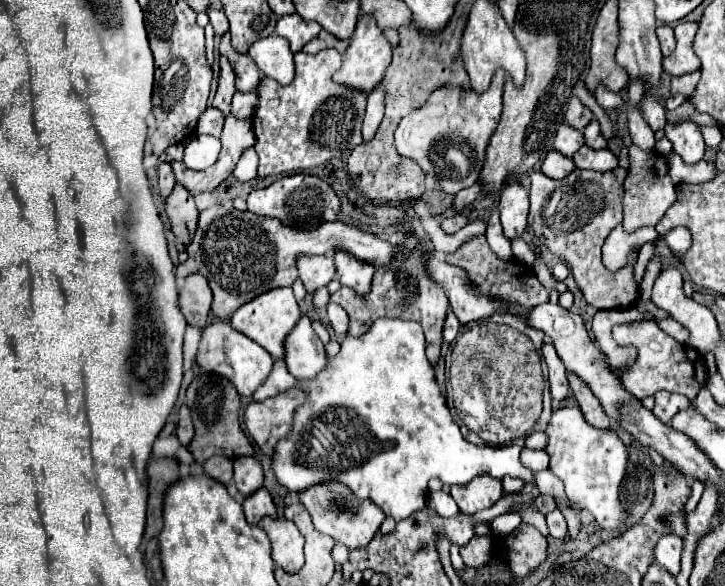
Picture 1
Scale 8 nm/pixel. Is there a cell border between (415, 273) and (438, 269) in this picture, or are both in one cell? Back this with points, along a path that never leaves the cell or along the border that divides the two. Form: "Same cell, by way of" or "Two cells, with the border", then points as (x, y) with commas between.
Two cells, with the border (430, 253), (429, 259), (426, 259), (425, 268), (429, 276), (444, 288), (450, 304), (449, 310)

